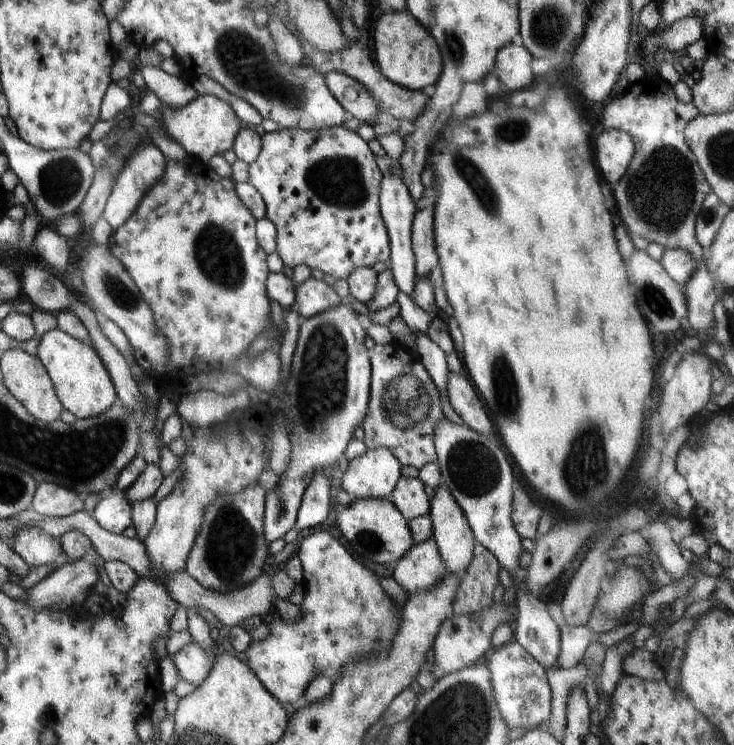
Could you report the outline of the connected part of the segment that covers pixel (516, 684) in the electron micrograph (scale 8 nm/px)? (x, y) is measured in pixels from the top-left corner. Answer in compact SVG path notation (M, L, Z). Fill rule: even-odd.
M510 640L499 648L492 648L483 660L491 676L494 696L503 721L508 728L540 728L551 717L552 691L545 668L536 662L516 640Z

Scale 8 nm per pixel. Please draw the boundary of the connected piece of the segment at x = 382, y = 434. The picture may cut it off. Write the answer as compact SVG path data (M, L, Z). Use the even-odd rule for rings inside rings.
M393 343L375 345L372 350L368 349L368 354L371 362L370 394L368 410L361 424L364 430L363 441L367 444L367 448L388 448L406 468L414 467L420 470L425 464L436 463L433 430L437 422L445 416L439 402L439 392L428 371L418 357L413 357L408 352L395 348Z

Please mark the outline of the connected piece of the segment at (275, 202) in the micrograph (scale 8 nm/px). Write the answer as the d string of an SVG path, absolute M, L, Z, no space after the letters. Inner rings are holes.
M343 126L320 131L281 129L261 136L259 157L249 164L249 183L263 196L265 217L277 230L276 253L288 268L304 264L338 280L347 279L357 268L389 262L390 241L379 207L383 174L374 156L368 142Z

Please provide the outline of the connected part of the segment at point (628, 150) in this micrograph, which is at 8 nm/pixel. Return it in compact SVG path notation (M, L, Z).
M606 129L596 138L594 162L608 184L618 182L628 170L635 149L627 132Z

